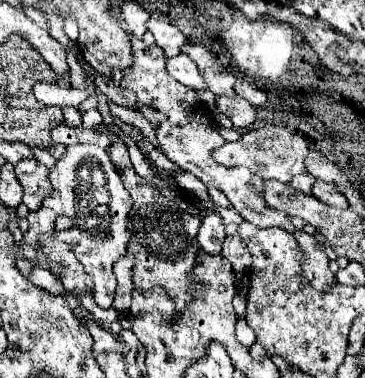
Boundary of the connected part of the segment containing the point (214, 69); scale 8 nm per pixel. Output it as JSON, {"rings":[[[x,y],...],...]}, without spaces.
{"rings":[[[183,44],[183,52],[193,58],[193,62],[197,64],[207,88],[215,94],[215,96],[235,96],[233,92],[233,84],[235,84],[235,76],[231,72],[227,72],[219,62],[217,58],[205,50],[205,46],[201,44]]]}

